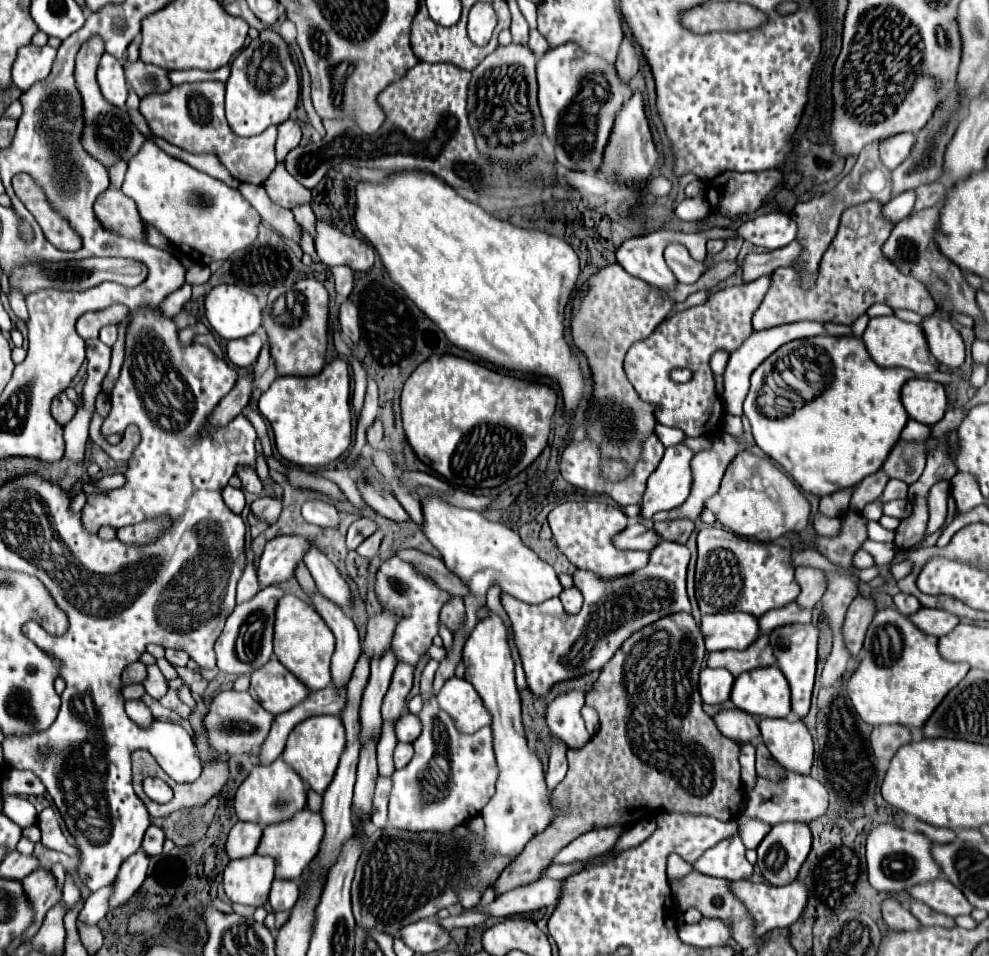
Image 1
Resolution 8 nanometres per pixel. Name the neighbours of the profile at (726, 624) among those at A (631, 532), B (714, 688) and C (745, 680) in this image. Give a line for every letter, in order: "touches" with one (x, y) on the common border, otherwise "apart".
A: apart
B: apart
C: apart

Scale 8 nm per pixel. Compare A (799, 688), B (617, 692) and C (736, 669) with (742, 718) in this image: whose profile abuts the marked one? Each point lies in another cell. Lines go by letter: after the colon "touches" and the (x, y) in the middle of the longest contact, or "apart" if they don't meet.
A: apart
B: touches (724, 734)
C: apart

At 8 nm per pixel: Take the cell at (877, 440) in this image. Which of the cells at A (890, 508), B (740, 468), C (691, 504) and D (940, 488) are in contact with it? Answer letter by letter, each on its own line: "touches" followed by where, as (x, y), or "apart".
A: apart
B: touches (789, 475)
C: touches (752, 436)
D: apart

